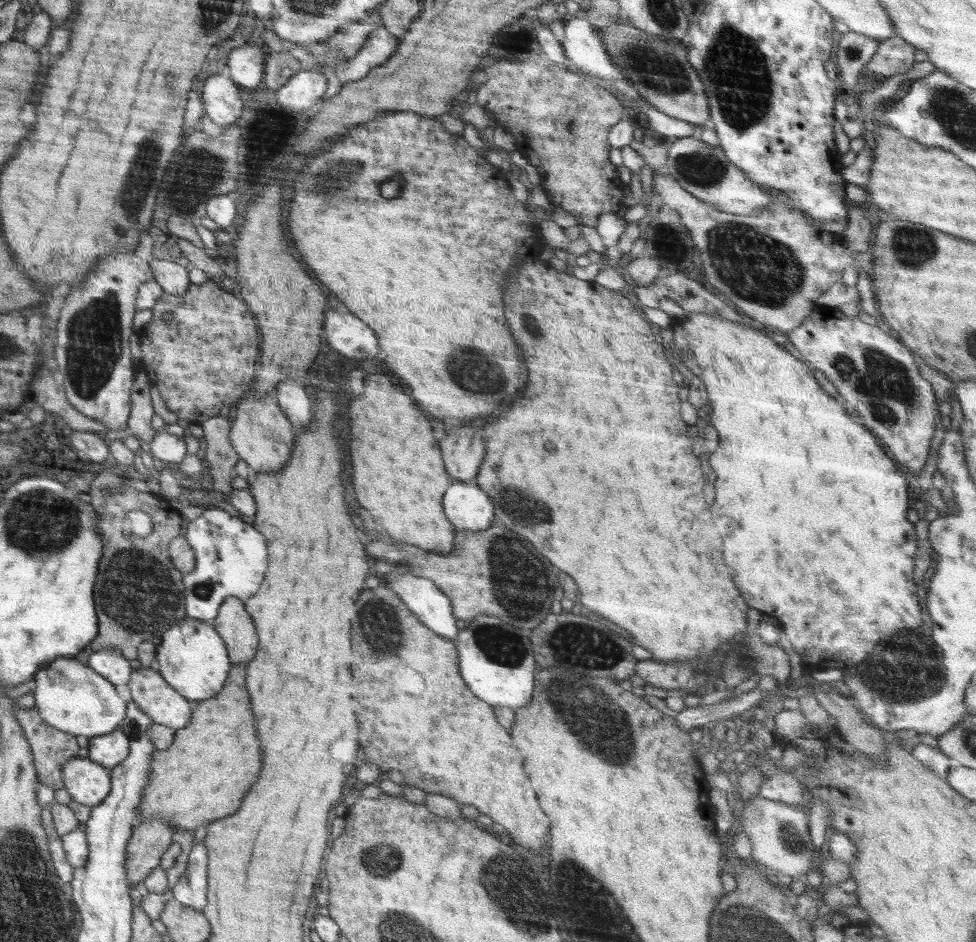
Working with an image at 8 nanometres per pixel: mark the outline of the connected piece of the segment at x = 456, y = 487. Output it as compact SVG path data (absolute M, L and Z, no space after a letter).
M468 482L452 484L444 494L442 506L444 516L457 530L481 531L491 527L495 518L490 498Z

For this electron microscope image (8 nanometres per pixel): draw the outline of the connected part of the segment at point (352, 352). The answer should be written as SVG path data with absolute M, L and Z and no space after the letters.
M328 310L323 322L323 332L330 348L350 358L374 358L378 354L376 334L362 324L356 316Z

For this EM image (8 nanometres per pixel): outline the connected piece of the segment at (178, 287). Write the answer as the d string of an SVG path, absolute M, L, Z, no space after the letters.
M154 258L151 261L151 271L153 279L162 287L164 293L183 295L191 285L188 279L189 268L184 268L177 262Z

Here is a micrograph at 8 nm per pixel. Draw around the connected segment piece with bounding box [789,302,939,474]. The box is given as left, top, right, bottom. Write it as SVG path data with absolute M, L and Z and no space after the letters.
M820 303L812 310L802 324L792 329L789 347L799 358L810 364L836 386L842 398L858 410L864 426L870 429L888 451L892 460L899 463L911 474L918 474L924 468L930 450L930 440L936 426L937 405L932 384L926 381L916 365L917 357L912 350L904 348L905 344L894 335L882 331L878 325L869 325L858 317L844 314L841 308Z

